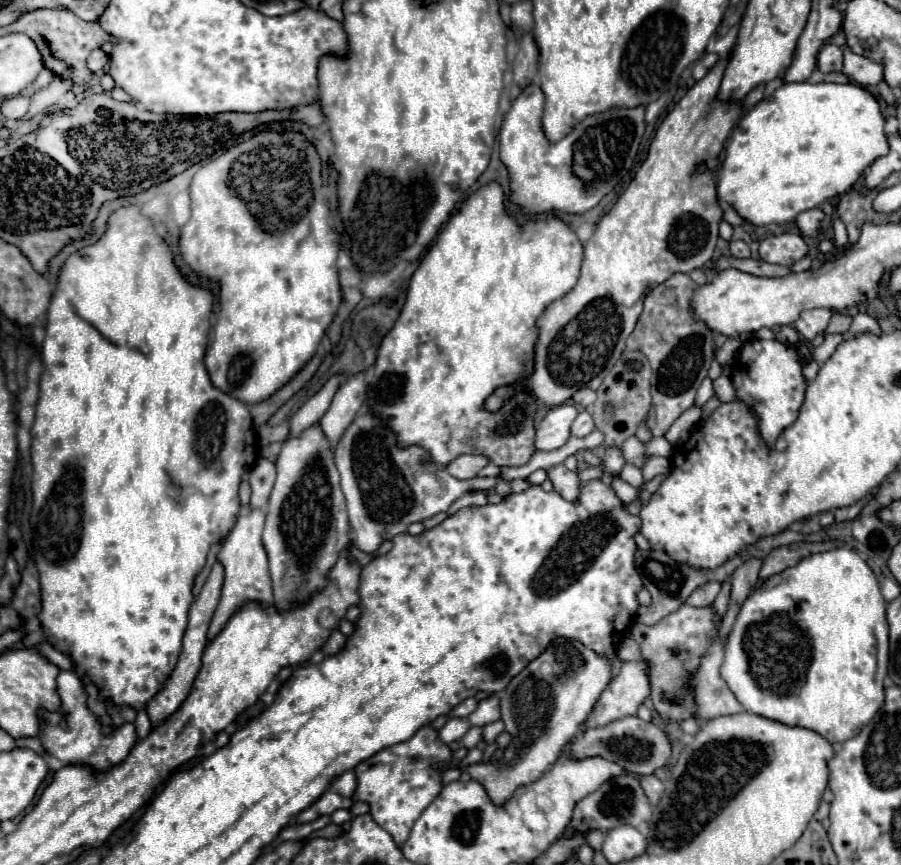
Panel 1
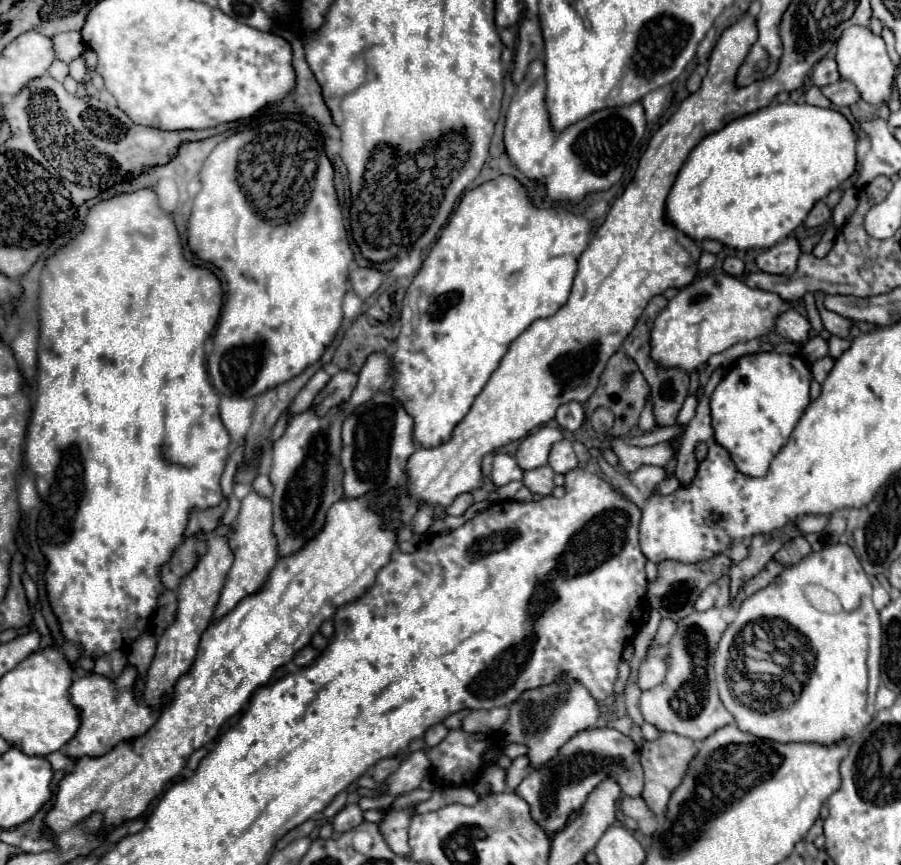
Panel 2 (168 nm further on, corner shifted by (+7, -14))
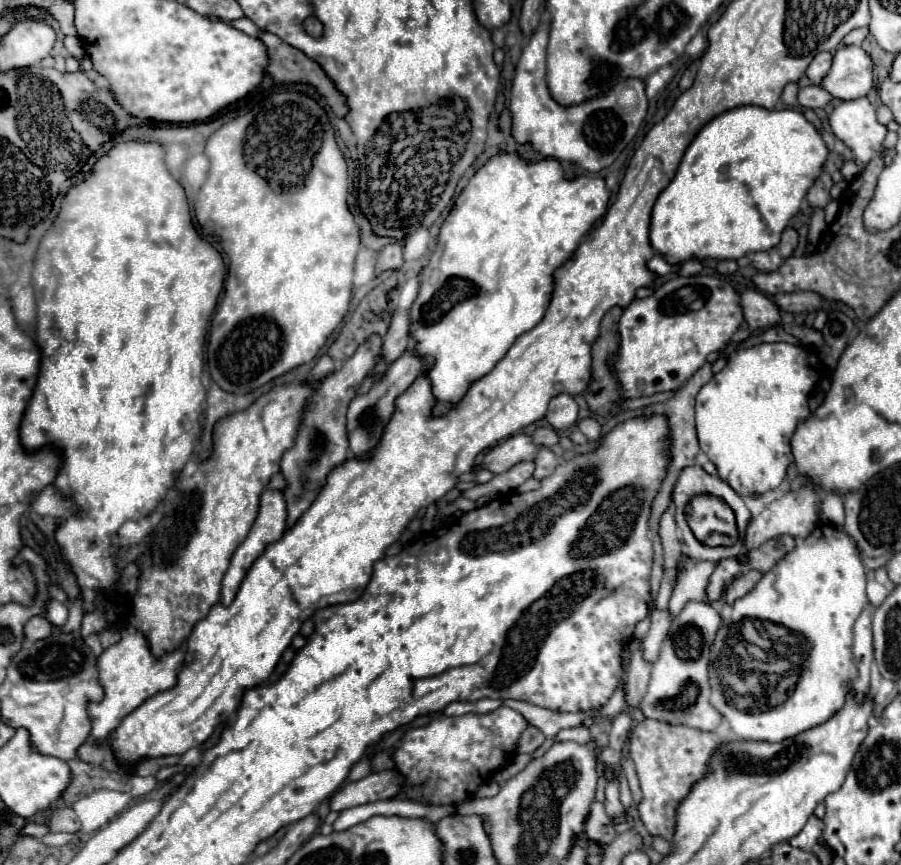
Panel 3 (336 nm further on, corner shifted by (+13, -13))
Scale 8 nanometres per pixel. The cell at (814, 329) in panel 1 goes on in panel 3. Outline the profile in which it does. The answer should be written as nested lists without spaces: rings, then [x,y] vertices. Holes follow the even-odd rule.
[[[747,291],[741,295],[741,305],[751,331],[767,329],[781,323],[781,309],[763,293]]]

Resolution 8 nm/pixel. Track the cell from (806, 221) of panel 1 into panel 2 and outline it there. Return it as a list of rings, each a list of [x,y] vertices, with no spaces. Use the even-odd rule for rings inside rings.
[[[819,200],[819,202],[813,206],[813,210],[809,212],[809,216],[807,216],[807,226],[811,226],[811,228],[821,226],[821,224],[825,224],[829,218],[831,218],[831,208],[825,204],[825,200]]]

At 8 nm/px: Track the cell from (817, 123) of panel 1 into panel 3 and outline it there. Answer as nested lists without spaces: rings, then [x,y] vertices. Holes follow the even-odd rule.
[[[747,105],[747,107],[737,107],[737,109],[731,109],[731,111],[725,111],[723,115],[717,115],[695,135],[695,139],[691,141],[691,145],[687,147],[687,151],[681,159],[681,165],[679,165],[673,181],[657,197],[657,203],[653,207],[653,217],[651,217],[651,245],[653,245],[653,249],[657,249],[661,255],[665,255],[665,259],[669,263],[679,263],[679,261],[687,261],[691,257],[697,257],[697,259],[705,259],[705,257],[711,257],[711,259],[739,259],[739,257],[747,255],[749,251],[755,253],[755,251],[767,251],[767,249],[775,247],[779,243],[781,233],[785,231],[789,219],[793,219],[797,215],[803,197],[807,195],[811,185],[821,175],[823,163],[827,161],[827,155],[829,155],[829,149],[823,143],[821,131],[813,123],[809,123],[805,119],[805,115],[799,113],[799,111],[793,111],[793,109],[777,111],[777,109]]]

